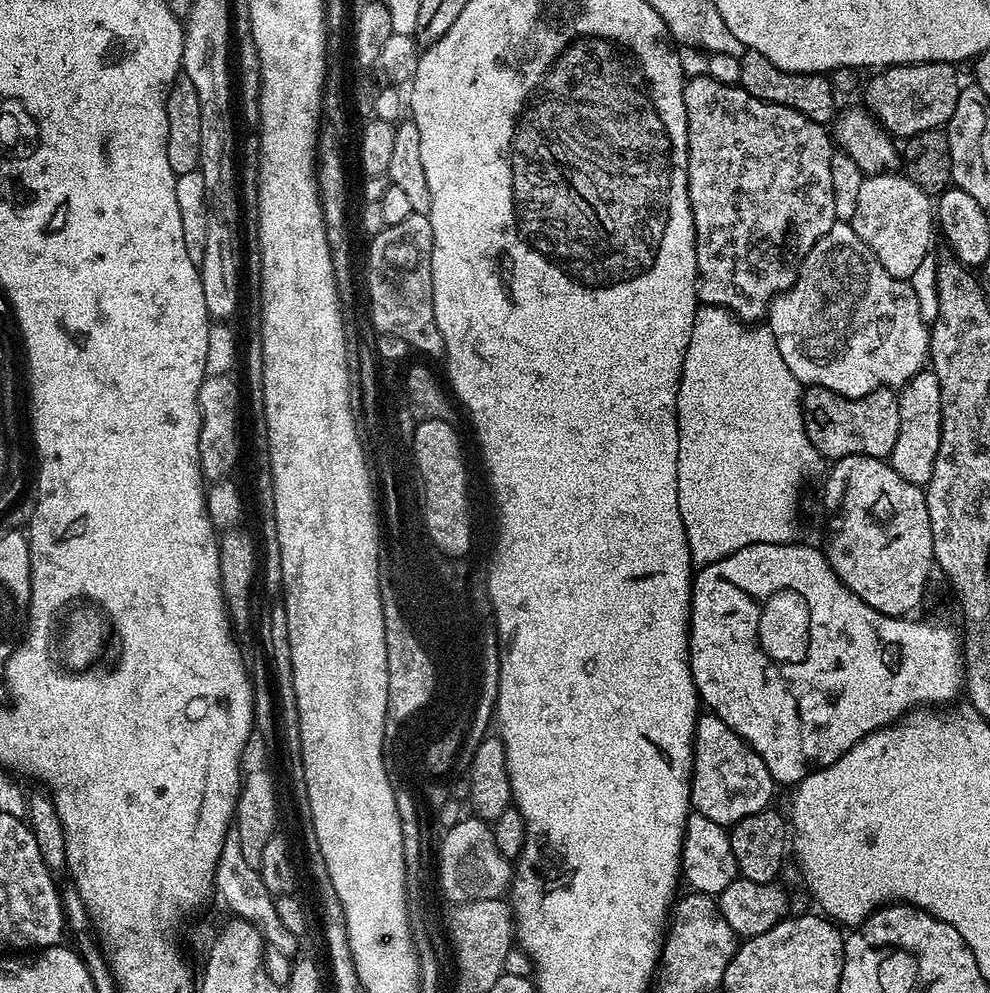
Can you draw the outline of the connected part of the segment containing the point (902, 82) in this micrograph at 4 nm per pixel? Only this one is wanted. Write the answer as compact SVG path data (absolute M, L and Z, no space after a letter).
M897 64L877 71L864 88L863 107L896 138L943 129L954 114L954 106L958 106L962 81L956 77L956 70L950 64Z

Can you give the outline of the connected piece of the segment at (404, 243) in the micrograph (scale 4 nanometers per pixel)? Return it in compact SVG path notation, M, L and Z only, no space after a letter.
M412 212L397 224L384 227L380 233L371 237L368 248L368 304L372 307L372 324L377 333L402 338L412 350L425 352L428 356L444 356L444 339L434 318L434 290L432 289L432 247L434 234L427 215Z

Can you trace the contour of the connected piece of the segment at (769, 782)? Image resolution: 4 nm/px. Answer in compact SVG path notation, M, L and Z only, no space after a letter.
M704 714L696 721L696 734L692 742L692 798L691 807L712 822L723 826L737 824L742 818L750 818L750 814L758 814L769 807L772 800L774 781L770 770L766 770L766 762L750 745L726 722L711 714Z

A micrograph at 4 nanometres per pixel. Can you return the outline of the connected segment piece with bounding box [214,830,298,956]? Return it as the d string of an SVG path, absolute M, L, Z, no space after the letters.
M230 830L224 840L223 852L219 862L216 864L215 891L222 896L227 906L233 911L232 914L239 919L248 920L255 925L259 925L261 935L272 947L280 949L286 955L295 955L298 948L297 933L284 924L281 920L275 899L268 887L262 882L259 869L251 867L246 858L242 858L242 848L240 836L235 830Z

